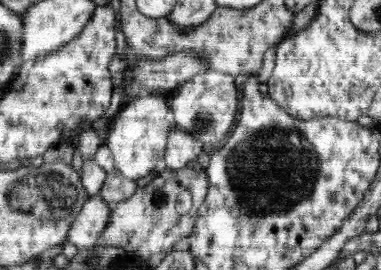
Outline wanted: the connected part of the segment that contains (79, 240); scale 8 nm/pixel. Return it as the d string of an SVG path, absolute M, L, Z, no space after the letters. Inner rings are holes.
M100 194L88 198L82 205L68 232L68 242L79 250L90 250L96 246L103 231L110 223L110 210Z

